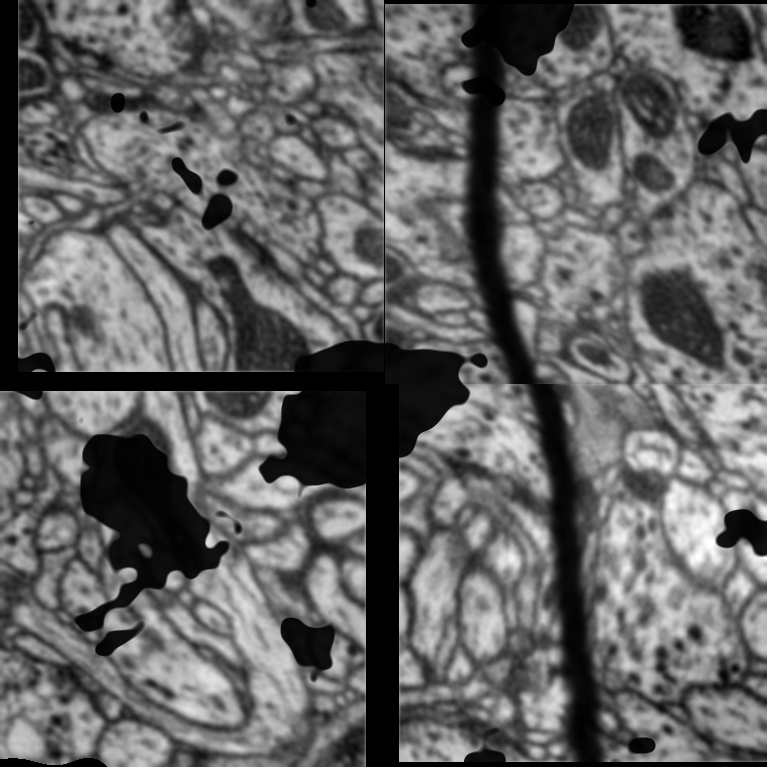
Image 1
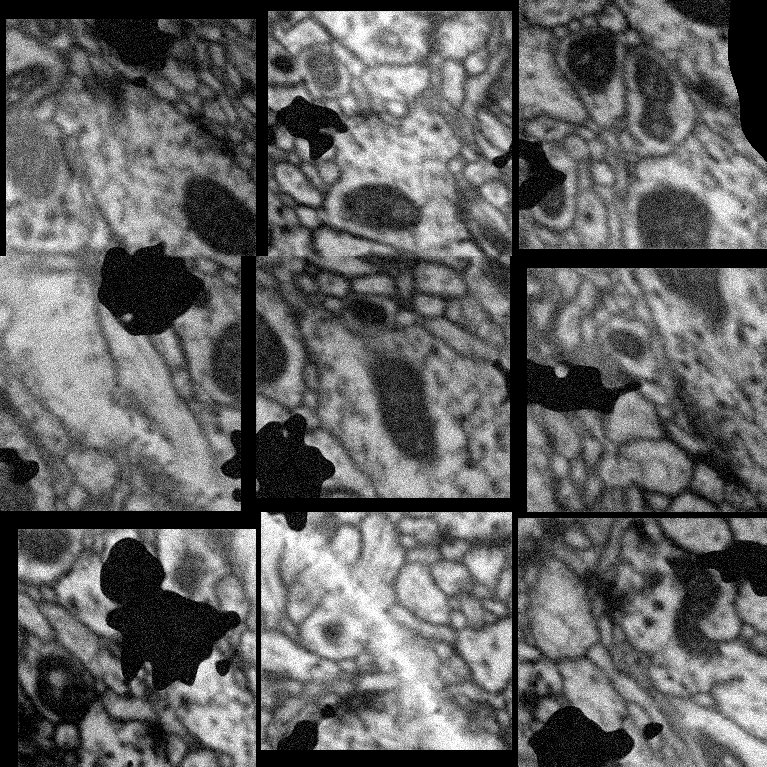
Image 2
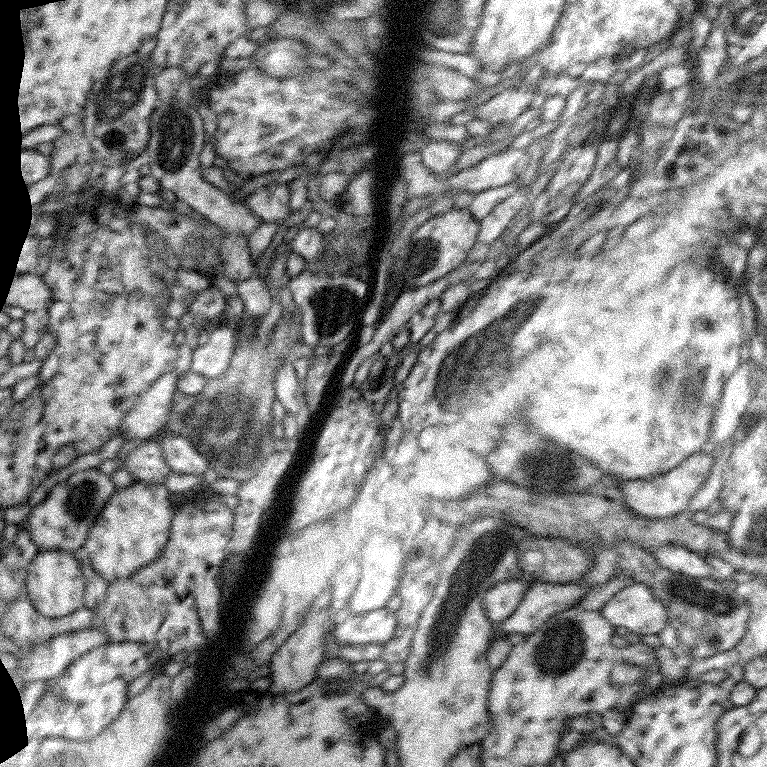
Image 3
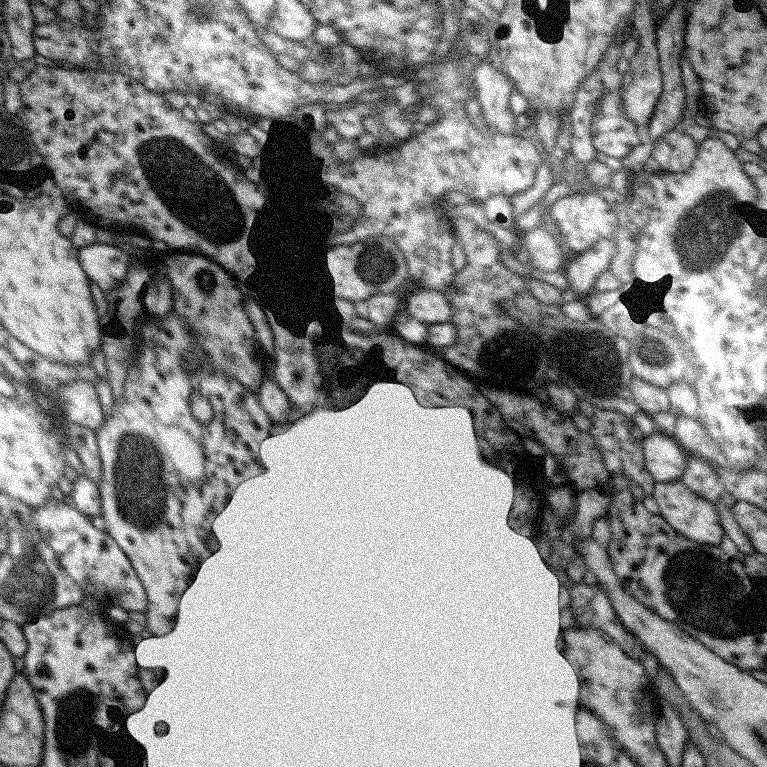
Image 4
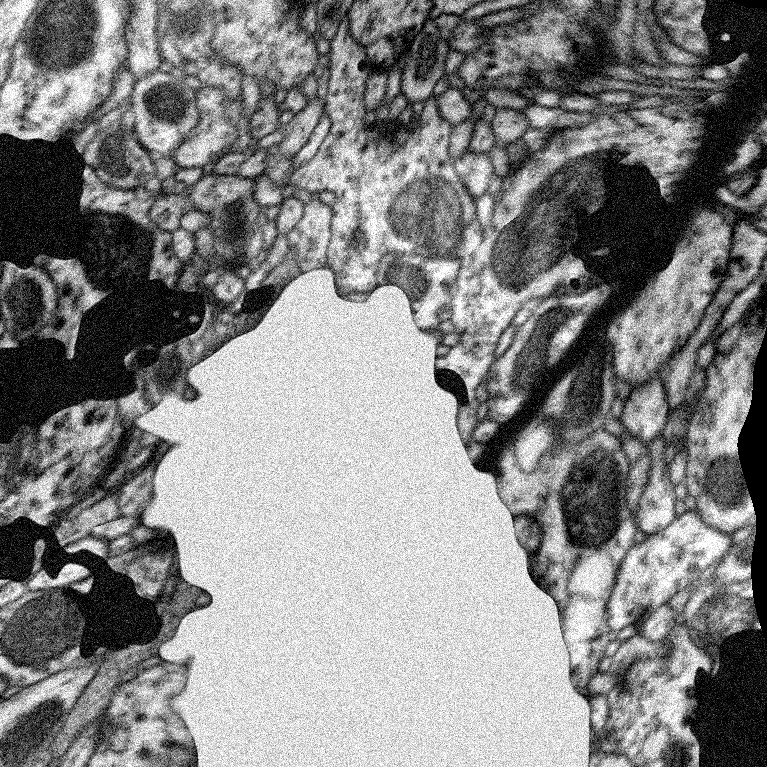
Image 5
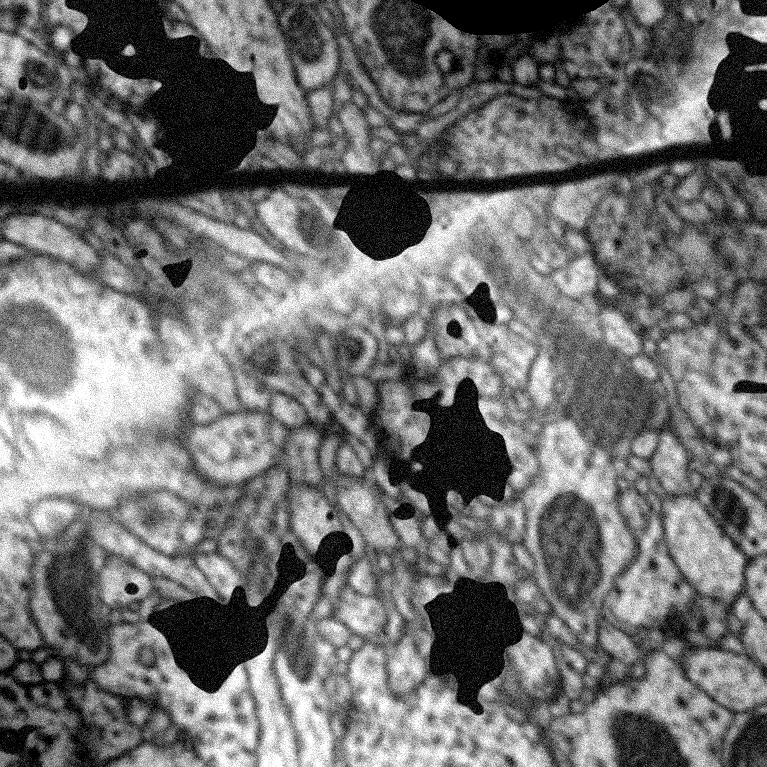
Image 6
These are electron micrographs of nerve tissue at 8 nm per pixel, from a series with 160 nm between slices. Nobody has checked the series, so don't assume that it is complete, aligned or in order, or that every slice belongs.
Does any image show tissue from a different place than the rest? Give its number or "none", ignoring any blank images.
none

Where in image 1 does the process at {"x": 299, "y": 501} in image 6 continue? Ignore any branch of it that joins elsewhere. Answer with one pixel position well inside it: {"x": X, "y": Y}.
{"x": 339, "y": 613}

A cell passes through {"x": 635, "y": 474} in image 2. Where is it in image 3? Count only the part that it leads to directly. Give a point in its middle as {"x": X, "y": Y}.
{"x": 179, "y": 454}

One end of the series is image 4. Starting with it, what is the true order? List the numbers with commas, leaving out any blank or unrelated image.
4, 5, 2, 1, 3, 6

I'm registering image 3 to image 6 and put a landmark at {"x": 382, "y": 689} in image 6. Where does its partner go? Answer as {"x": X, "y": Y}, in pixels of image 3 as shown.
{"x": 317, "y": 707}

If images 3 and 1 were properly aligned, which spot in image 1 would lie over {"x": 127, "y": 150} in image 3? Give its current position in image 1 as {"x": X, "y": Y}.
{"x": 648, "y": 159}

